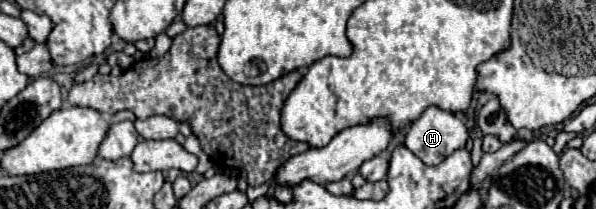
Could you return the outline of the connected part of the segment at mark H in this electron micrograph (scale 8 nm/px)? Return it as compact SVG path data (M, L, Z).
M430 106L416 122L412 122L404 144L424 164L440 164L454 150L464 148L466 140L468 130L464 122L450 112Z

